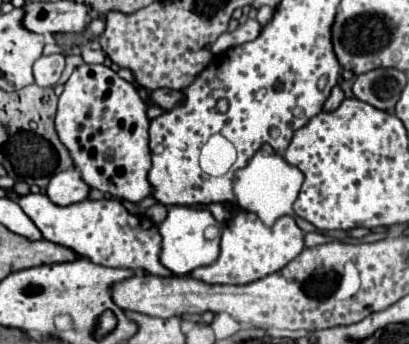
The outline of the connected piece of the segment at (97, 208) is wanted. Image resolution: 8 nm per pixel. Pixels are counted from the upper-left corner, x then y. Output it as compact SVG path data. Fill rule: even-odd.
M25 195L19 197L17 203L25 211L25 215L37 225L43 233L43 239L63 245L75 251L77 257L89 259L97 265L109 267L127 267L127 269L145 269L151 275L163 275L165 267L159 261L159 243L161 237L157 233L157 225L147 217L131 215L121 201L117 199L101 199L101 201L81 201L69 207L59 207L51 203L47 195Z

